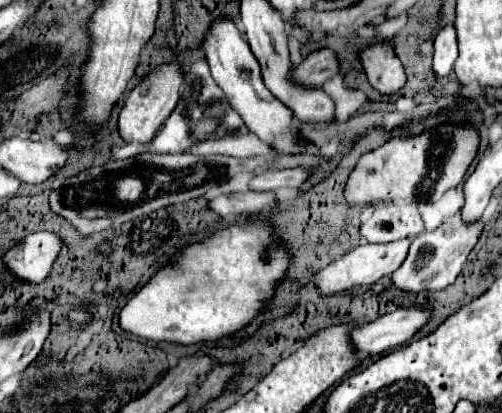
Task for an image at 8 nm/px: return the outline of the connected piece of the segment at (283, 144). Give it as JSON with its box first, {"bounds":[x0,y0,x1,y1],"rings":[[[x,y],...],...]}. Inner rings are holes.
{"bounds":[203,16,303,154],"rings":[[[217,16],[211,20],[205,38],[203,38],[203,52],[211,68],[211,76],[217,86],[231,98],[231,106],[241,114],[245,126],[255,132],[263,142],[273,146],[285,154],[297,154],[303,150],[303,144],[297,138],[297,128],[293,122],[293,114],[287,106],[283,106],[263,84],[261,68],[257,58],[253,56],[247,40],[241,36],[237,24],[229,16]]]}

